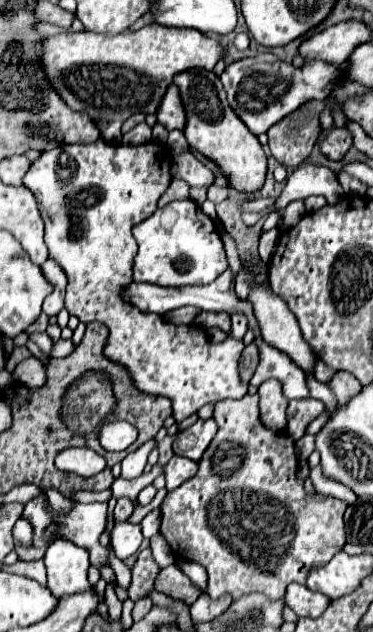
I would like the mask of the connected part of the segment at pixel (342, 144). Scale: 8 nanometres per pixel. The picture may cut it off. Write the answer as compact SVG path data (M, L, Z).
M343 126L343 128L333 128L327 134L327 138L319 140L319 150L329 160L343 160L351 144L353 144L353 134Z

